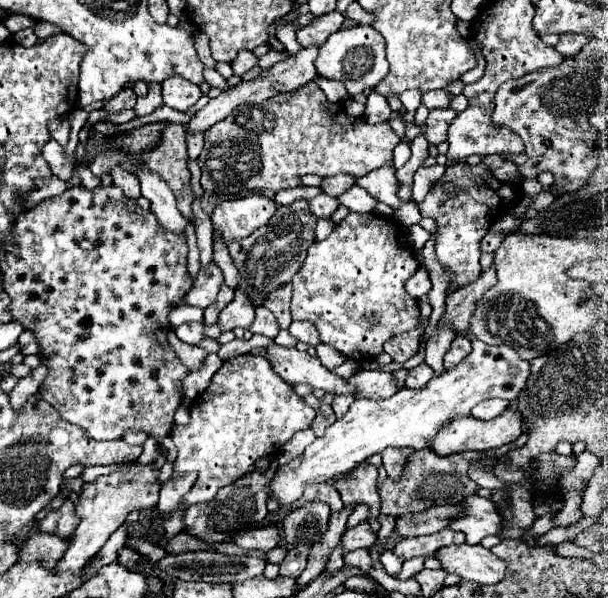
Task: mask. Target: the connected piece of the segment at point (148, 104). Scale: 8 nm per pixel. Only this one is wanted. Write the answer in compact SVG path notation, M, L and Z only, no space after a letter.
M149 84L149 92L147 96L143 98L137 98L137 104L135 104L135 118L143 118L151 112L155 112L157 108L163 106L163 100L161 100L161 86L159 84Z

